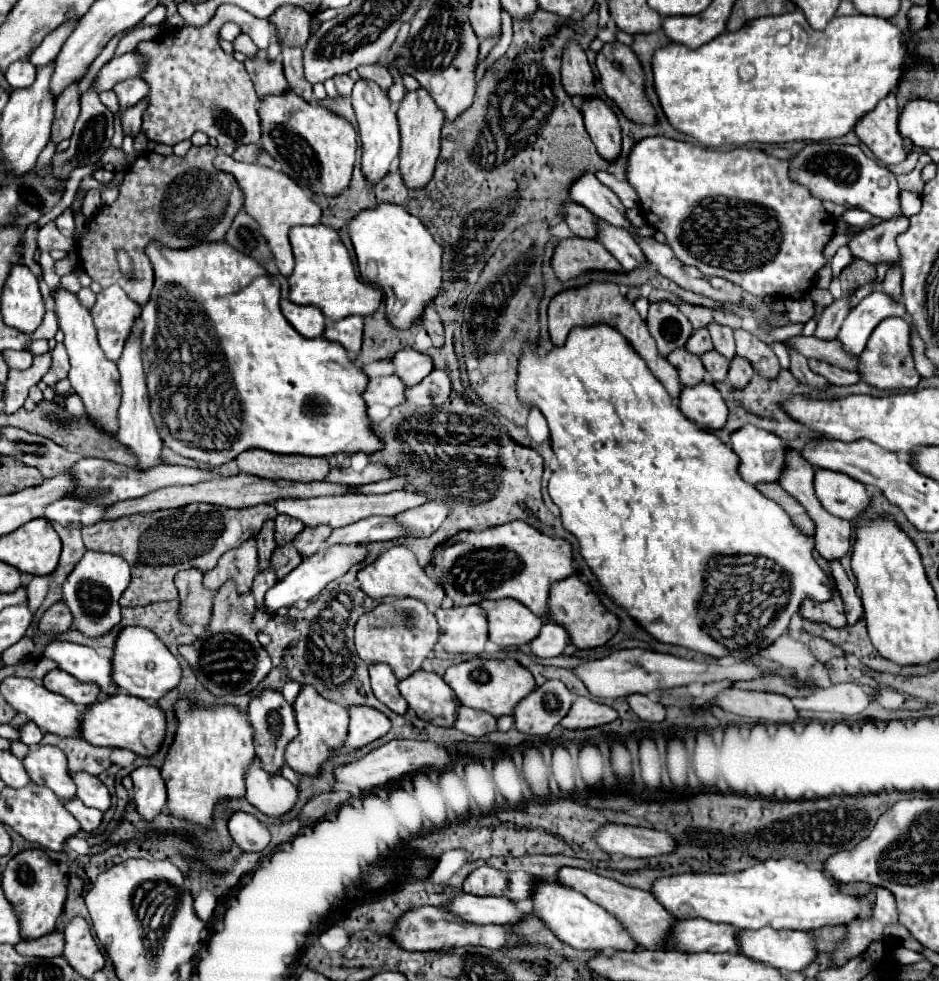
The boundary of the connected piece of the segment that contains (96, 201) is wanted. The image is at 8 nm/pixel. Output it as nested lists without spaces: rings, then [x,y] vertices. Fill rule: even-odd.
[[[91,189],[84,198],[82,205],[82,213],[85,217],[93,216],[94,212],[98,212],[102,208],[101,192],[99,189]]]

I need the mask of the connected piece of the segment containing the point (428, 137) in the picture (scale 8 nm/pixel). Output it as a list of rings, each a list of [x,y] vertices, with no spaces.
[[[408,91],[404,101],[398,107],[398,123],[400,123],[400,175],[408,189],[426,187],[434,175],[434,165],[440,153],[440,129],[444,125],[444,115],[428,95],[428,91]]]

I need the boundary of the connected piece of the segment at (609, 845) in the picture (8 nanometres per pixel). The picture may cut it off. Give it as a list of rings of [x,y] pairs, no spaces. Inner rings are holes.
[[[606,825],[598,835],[596,843],[610,855],[624,857],[658,857],[676,851],[678,843],[672,835],[644,827],[618,827]]]

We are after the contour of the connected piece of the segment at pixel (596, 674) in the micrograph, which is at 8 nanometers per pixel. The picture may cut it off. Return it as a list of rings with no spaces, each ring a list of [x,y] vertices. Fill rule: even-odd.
[[[624,649],[624,651],[614,651],[608,657],[594,659],[588,663],[582,663],[574,673],[586,683],[588,691],[596,697],[610,697],[610,699],[626,699],[628,695],[628,705],[630,709],[642,719],[650,723],[660,723],[666,717],[666,709],[660,703],[654,703],[646,697],[646,693],[654,689],[672,689],[688,683],[714,683],[714,681],[748,681],[756,677],[768,675],[768,671],[752,665],[752,663],[734,663],[734,665],[718,665],[718,663],[698,663],[692,659],[682,659],[676,655],[668,653],[654,653],[646,649]],[[632,693],[642,693],[642,695],[632,695]]]

